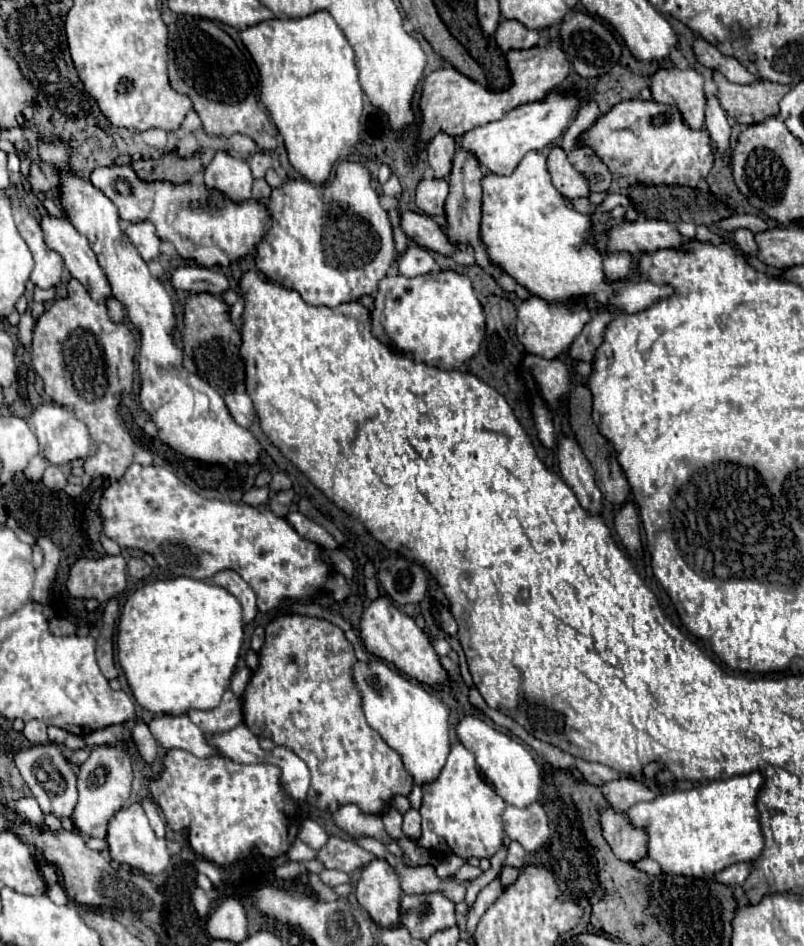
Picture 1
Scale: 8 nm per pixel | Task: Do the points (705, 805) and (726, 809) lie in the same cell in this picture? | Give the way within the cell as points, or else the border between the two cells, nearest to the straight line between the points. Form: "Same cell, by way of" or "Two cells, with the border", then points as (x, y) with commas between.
Same cell, by way of (716, 810)

